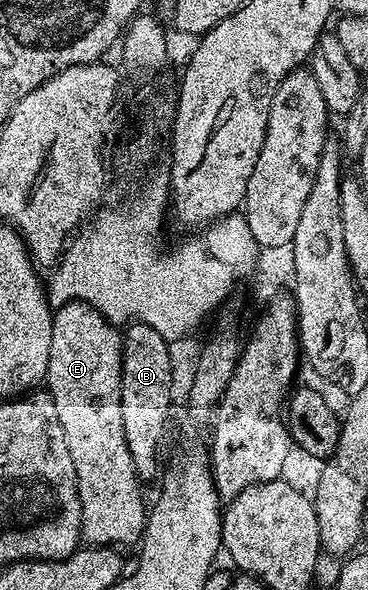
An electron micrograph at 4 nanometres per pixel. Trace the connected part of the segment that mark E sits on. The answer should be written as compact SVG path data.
M65 303L53 312L52 345L48 349L44 383L56 401L56 413L60 416L60 425L64 425L64 441L68 441L68 453L72 453L72 465L76 469L78 497L82 506L82 539L96 547L137 544L142 538L148 514L148 507L142 504L143 484L124 441L122 337L123 332L107 316L86 303Z

